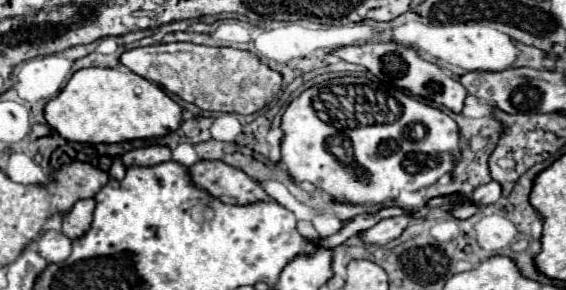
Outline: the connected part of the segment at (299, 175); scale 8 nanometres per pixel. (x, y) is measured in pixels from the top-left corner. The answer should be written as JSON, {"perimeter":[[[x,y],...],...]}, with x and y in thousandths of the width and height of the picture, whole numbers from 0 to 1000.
{"perimeter":[[[638,259],[638,266],[599,266],[599,272],[585,272],[585,279],[574,279],[574,286],[564,286],[564,293],[553,293],[546,307],[539,307],[525,341],[518,341],[500,397],[500,417],[496,417],[496,445],[500,445],[500,486],[496,486],[496,528],[500,528],[500,562],[507,569],[507,590],[511,603],[521,617],[521,624],[546,624],[553,638],[560,638],[560,652],[588,672],[588,679],[599,679],[599,686],[610,686],[624,707],[677,707],[684,693],[694,693],[705,679],[708,659],[740,659],[740,652],[751,652],[765,631],[772,631],[772,617],[786,597],[797,597],[804,562],[811,555],[811,445],[807,445],[807,424],[786,397],[779,376],[772,369],[761,369],[754,355],[744,355],[737,341],[730,341],[719,314],[691,293],[691,286],[677,286],[673,272],[666,272],[663,259]]]}

